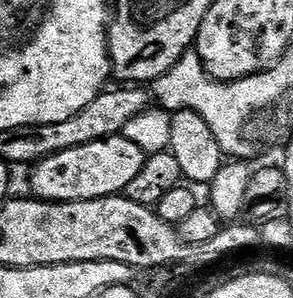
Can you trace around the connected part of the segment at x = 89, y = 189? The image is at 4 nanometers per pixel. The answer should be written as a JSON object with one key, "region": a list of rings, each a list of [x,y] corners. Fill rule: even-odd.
{"region":[[[123,134],[112,135],[109,139],[94,141],[90,145],[78,145],[78,149],[66,149],[66,153],[48,157],[31,168],[31,194],[48,203],[69,203],[118,195],[124,192],[130,181],[134,181],[145,158],[144,151],[138,149],[134,141],[124,138]]]}

